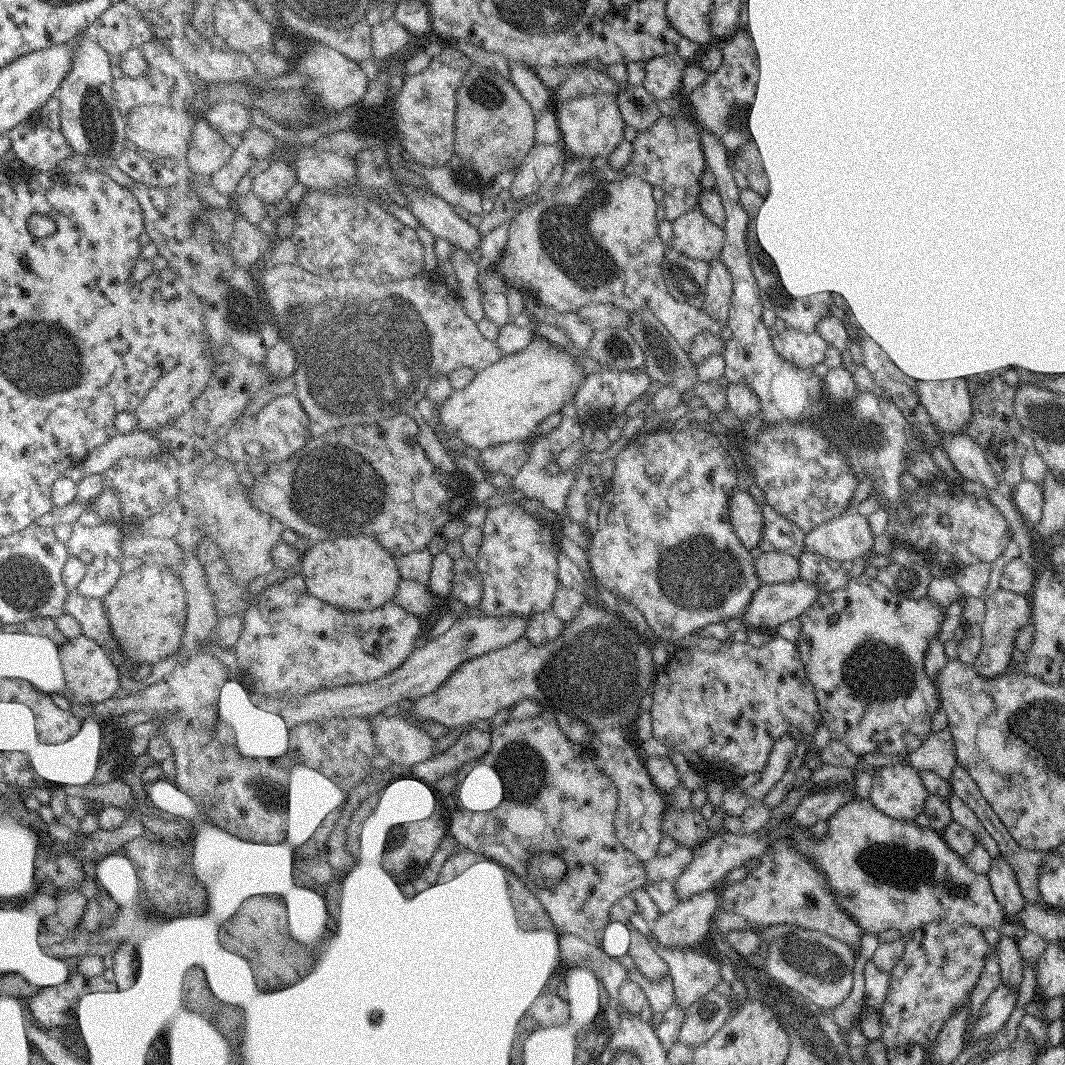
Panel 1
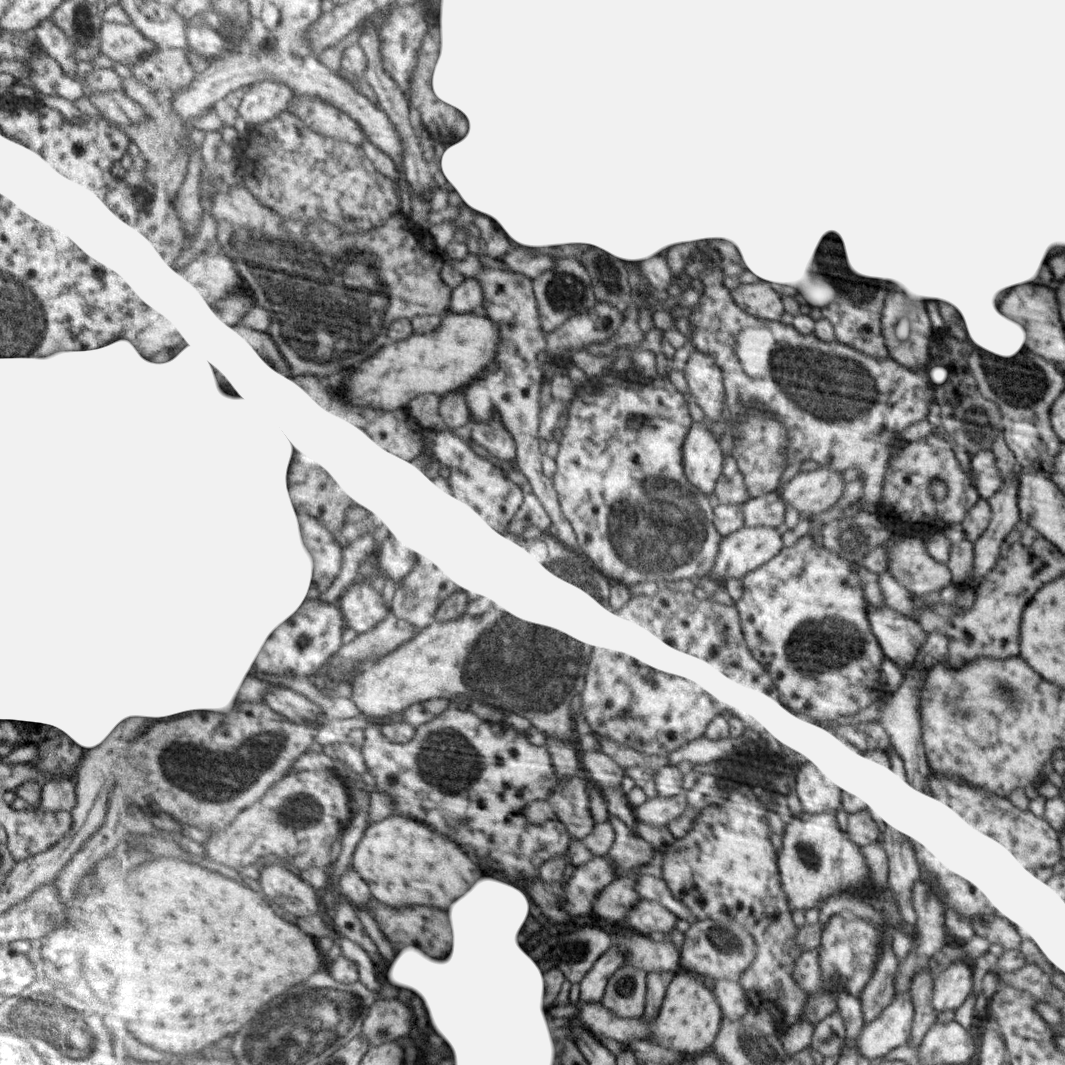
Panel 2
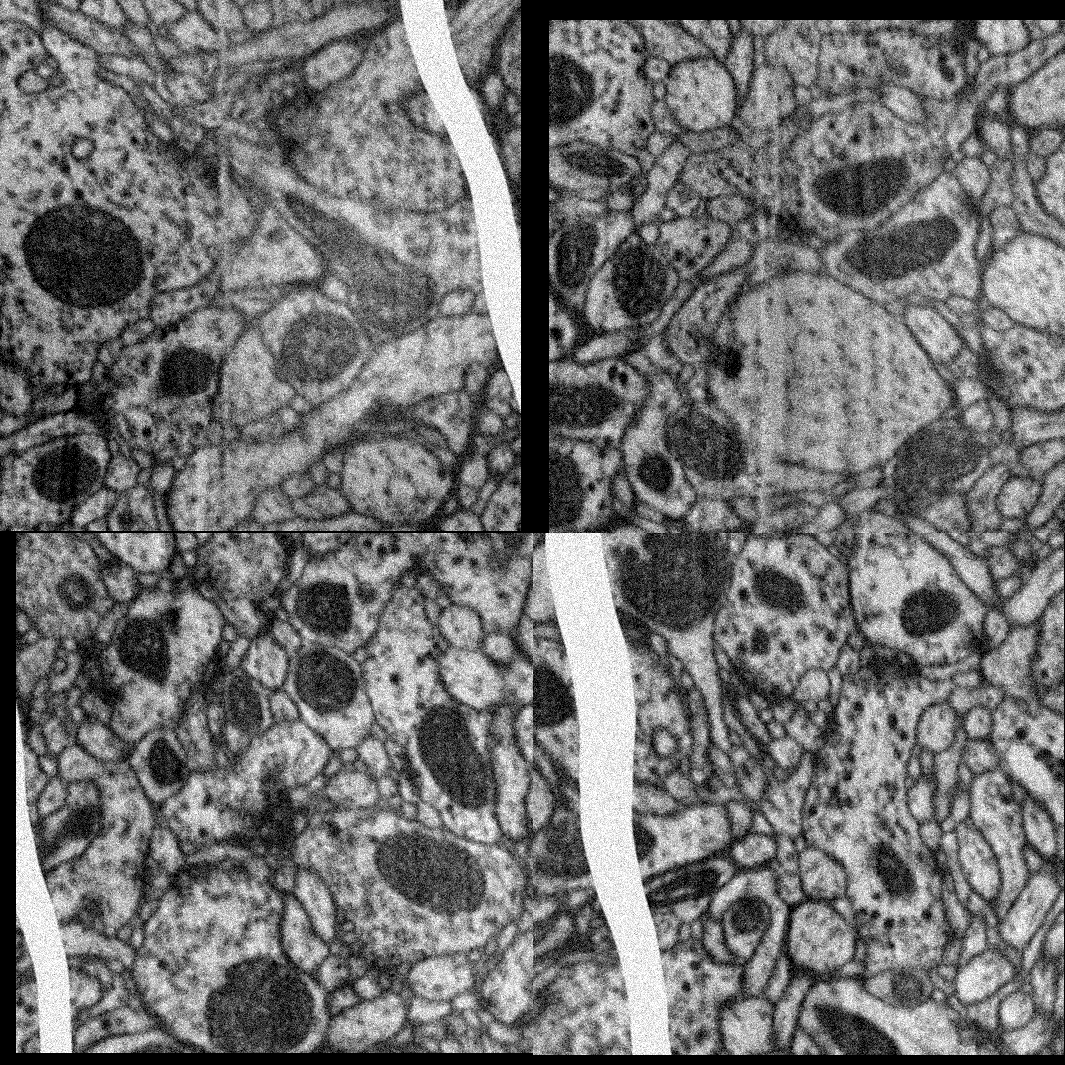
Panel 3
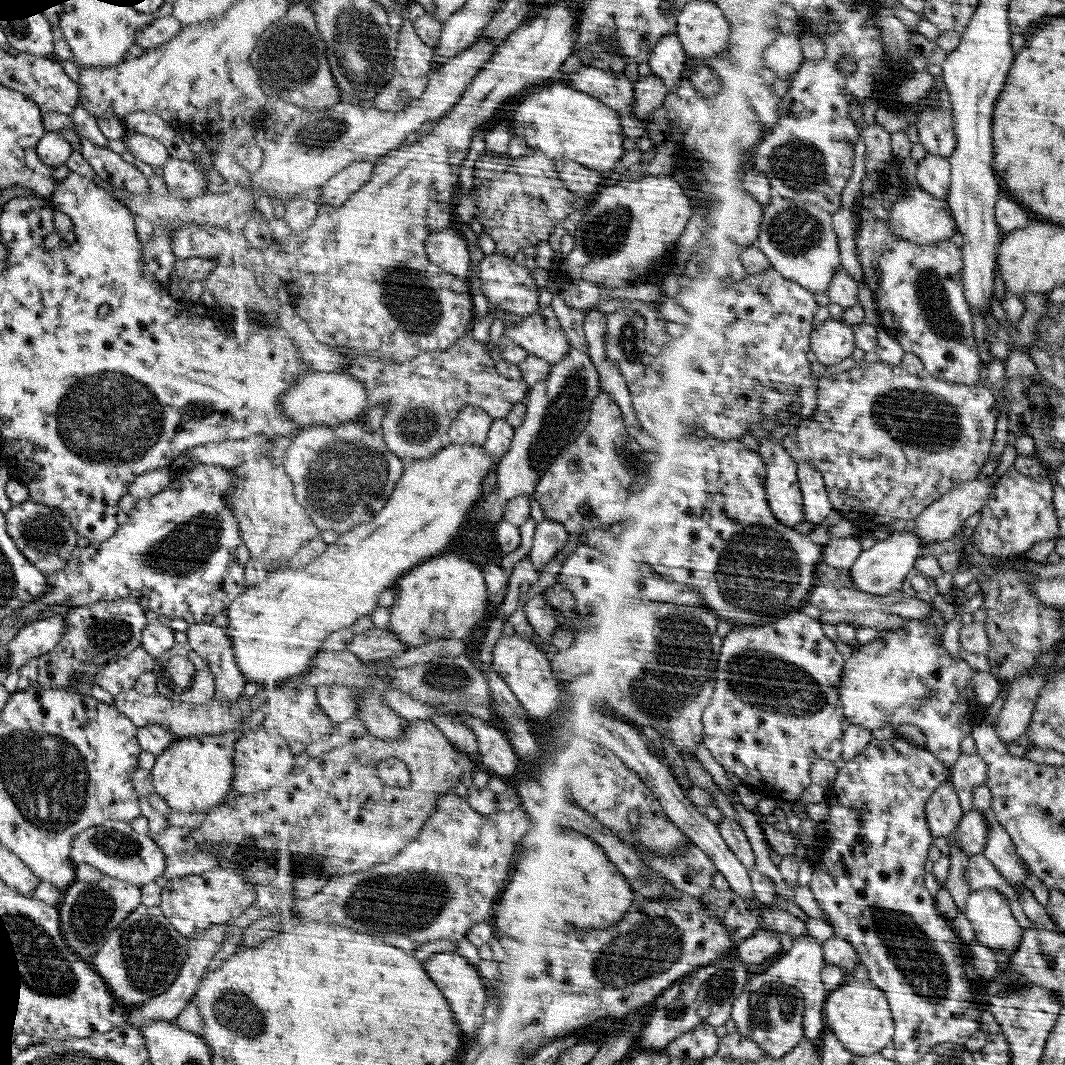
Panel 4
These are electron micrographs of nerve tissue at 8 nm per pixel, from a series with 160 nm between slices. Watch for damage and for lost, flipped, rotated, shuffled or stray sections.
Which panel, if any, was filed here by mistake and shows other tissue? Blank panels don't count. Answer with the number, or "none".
none

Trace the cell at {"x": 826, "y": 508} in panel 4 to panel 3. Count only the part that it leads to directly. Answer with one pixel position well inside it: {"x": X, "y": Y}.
{"x": 311, "y": 889}

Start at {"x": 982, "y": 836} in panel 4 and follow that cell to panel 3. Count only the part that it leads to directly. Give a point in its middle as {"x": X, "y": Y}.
{"x": 978, "y": 755}

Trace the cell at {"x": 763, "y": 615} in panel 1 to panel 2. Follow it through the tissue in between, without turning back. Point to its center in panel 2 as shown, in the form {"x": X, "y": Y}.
{"x": 738, "y": 554}

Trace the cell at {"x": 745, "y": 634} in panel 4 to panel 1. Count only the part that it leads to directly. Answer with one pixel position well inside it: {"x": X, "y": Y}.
{"x": 726, "y": 710}

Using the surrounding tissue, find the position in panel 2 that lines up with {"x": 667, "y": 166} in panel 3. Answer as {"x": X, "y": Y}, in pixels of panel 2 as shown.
{"x": 5, "y": 750}

